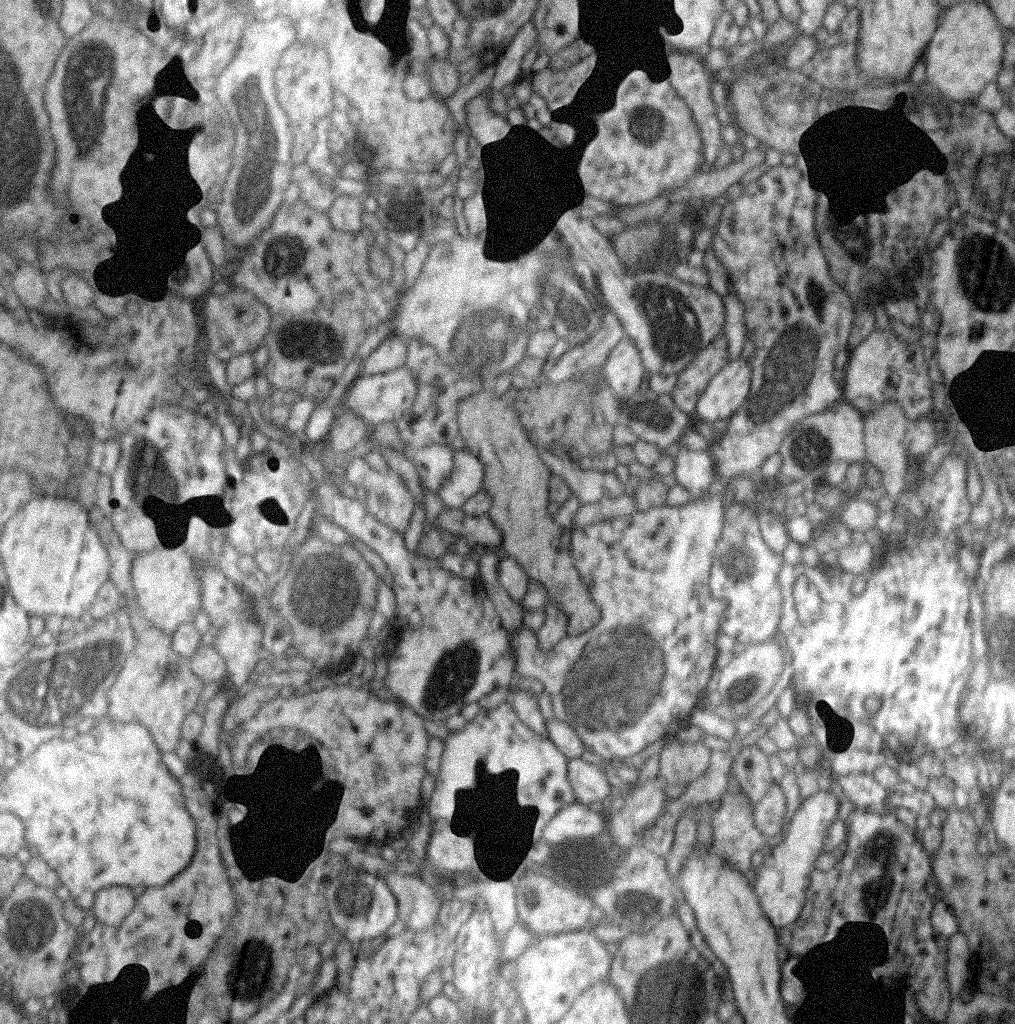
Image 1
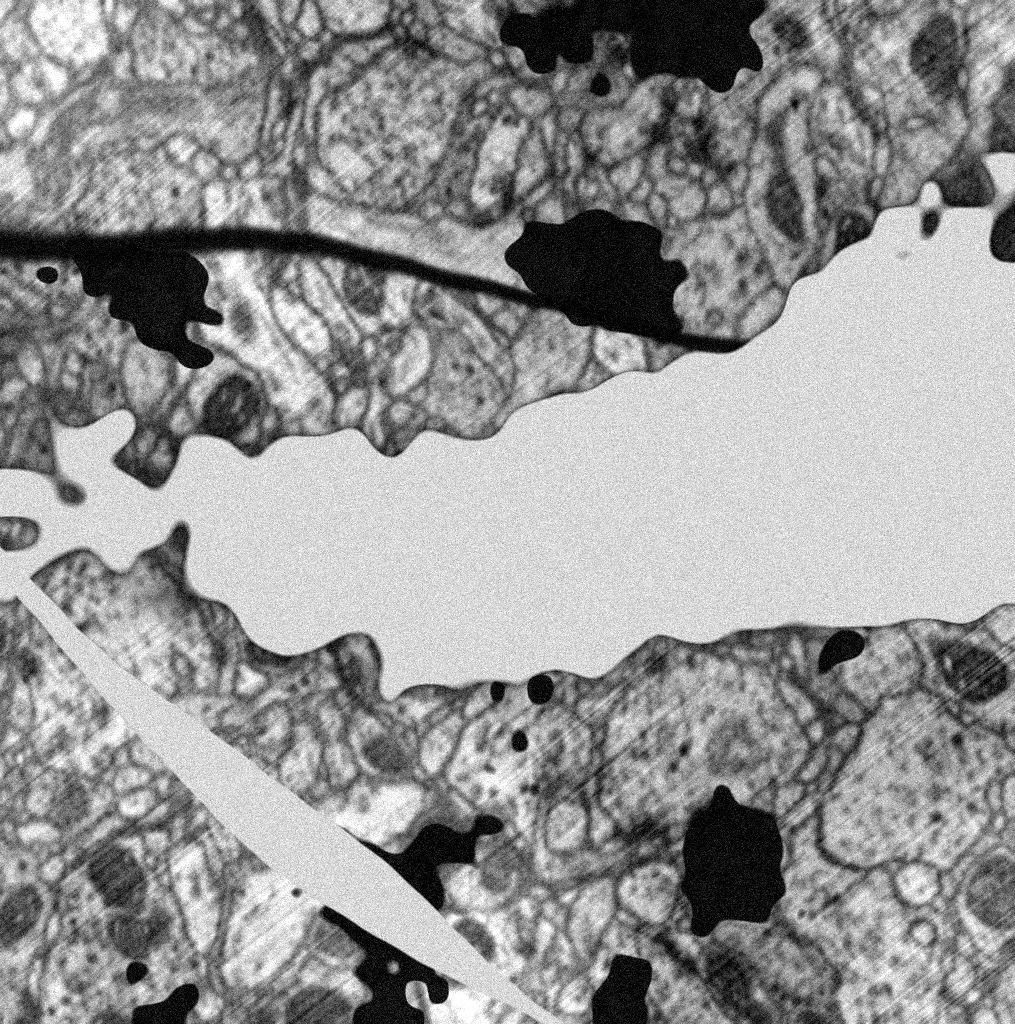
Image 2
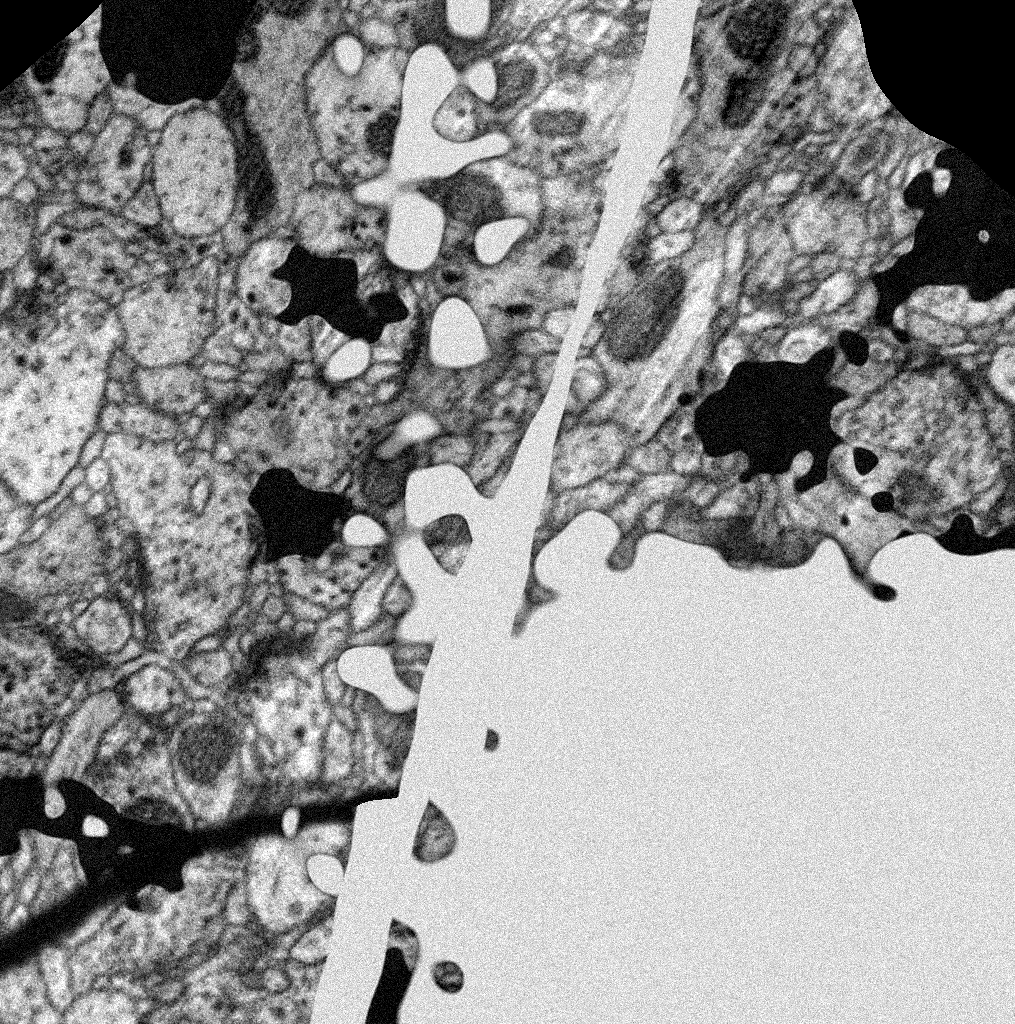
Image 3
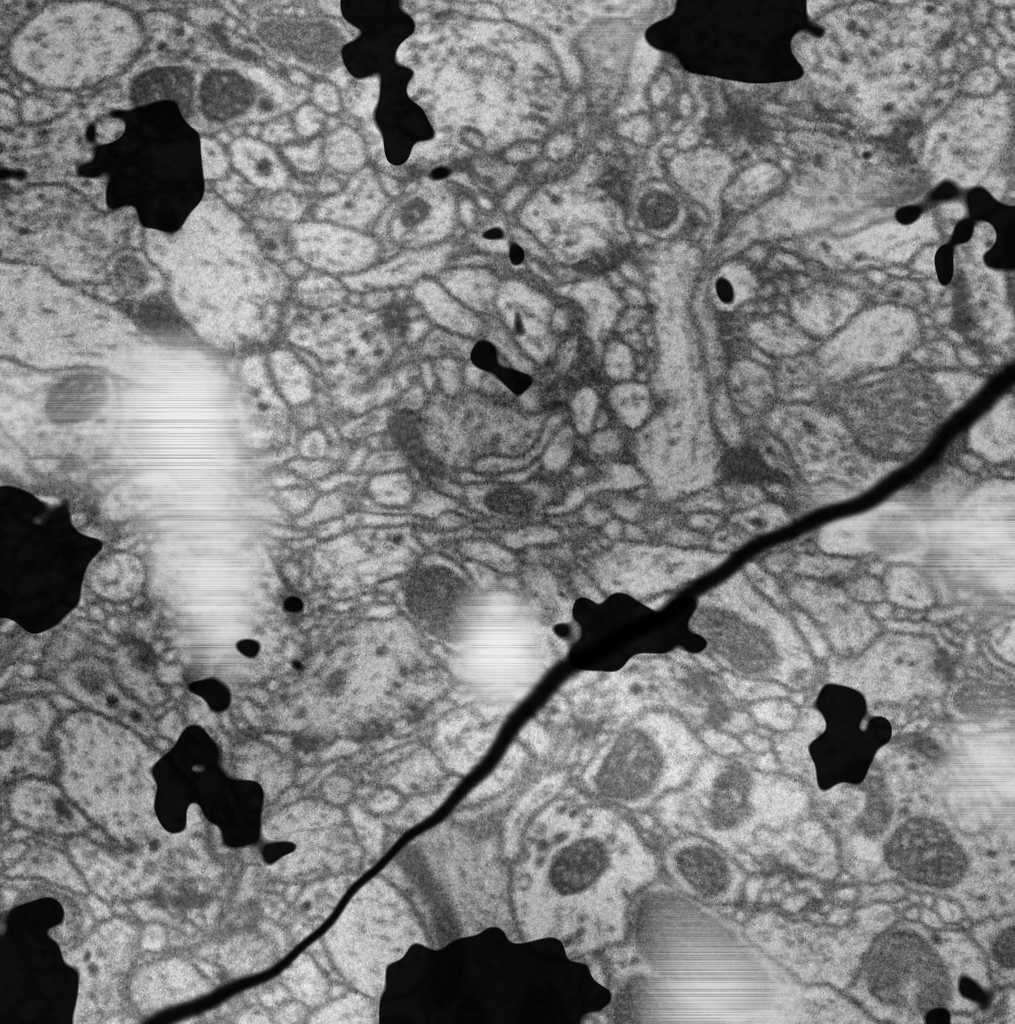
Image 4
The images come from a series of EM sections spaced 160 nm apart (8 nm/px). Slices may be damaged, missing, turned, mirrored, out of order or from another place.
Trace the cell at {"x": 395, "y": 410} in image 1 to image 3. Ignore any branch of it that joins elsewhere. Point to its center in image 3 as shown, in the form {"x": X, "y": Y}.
{"x": 578, "y": 382}

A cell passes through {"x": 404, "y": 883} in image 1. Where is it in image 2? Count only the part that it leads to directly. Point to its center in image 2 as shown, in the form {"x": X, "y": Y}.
{"x": 592, "y": 911}

